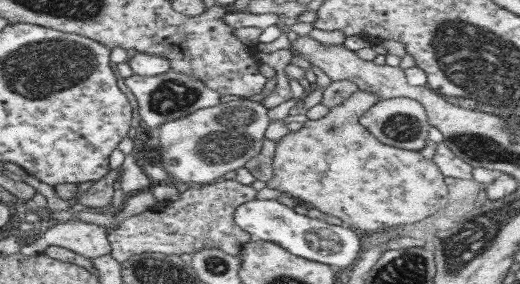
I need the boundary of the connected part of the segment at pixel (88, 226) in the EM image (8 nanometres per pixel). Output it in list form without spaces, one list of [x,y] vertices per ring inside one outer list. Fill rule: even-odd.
[[[69,220],[58,222],[49,227],[45,233],[29,245],[22,245],[20,252],[27,256],[33,256],[53,246],[65,247],[87,259],[101,257],[111,254],[112,247],[107,240],[109,229],[82,220]]]

